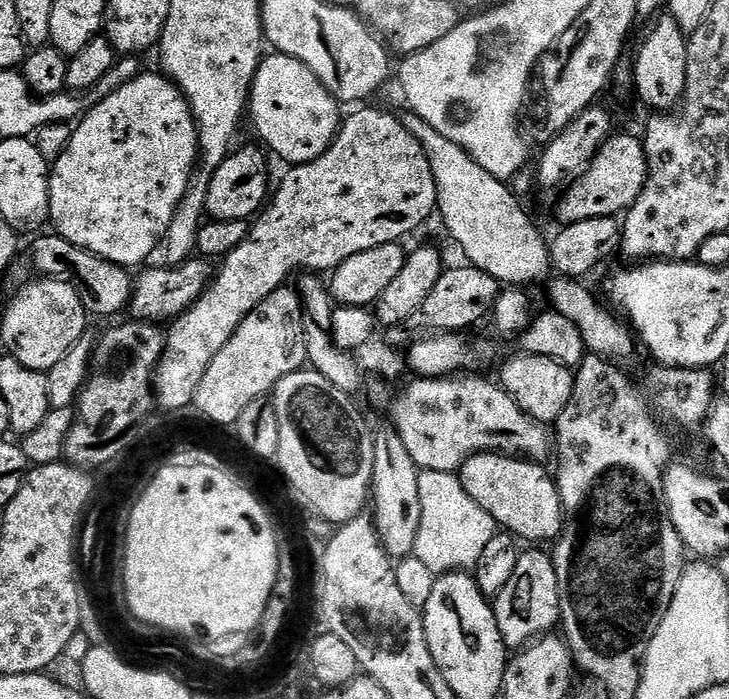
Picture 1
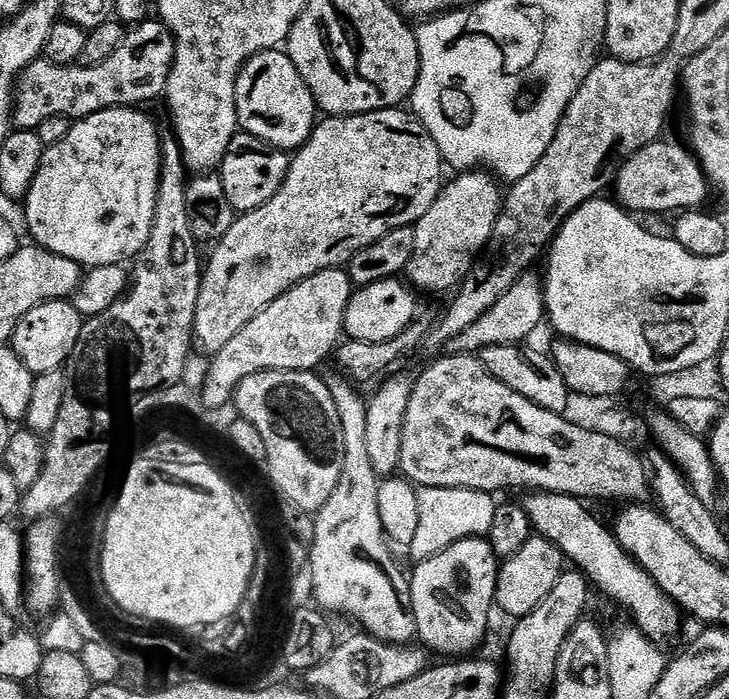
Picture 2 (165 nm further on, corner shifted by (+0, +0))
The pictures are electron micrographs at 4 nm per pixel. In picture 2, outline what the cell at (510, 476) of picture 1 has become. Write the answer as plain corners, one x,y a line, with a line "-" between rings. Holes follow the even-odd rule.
533,491
522,500
529,522
535,535
545,536
558,546
565,561
572,560
577,569
596,584
616,604
621,604
632,615
631,623
640,629
653,644
663,645
663,640
672,640
680,632
681,609
660,589
658,582
646,574
646,570
636,563
628,551
616,541
616,533
596,516
587,512
585,501
574,496
563,496
553,492

